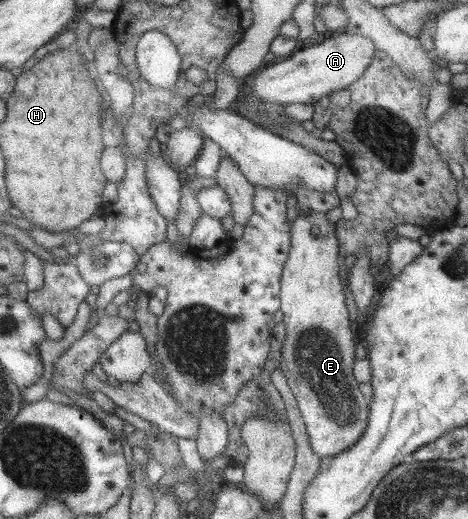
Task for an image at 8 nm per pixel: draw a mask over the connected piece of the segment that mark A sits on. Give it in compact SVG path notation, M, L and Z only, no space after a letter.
M341 31L327 34L319 41L305 44L281 62L257 69L244 80L241 89L249 91L255 98L267 103L313 104L333 91L344 89L353 83L367 68L375 54L375 45L363 35Z

